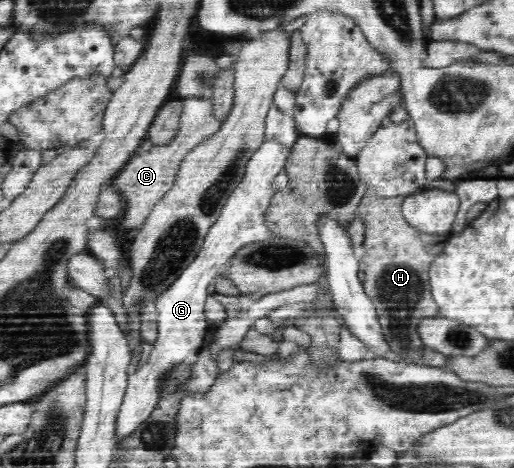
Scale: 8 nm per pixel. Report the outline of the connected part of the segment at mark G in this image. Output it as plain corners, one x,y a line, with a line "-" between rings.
266,139
261,143
261,147
258,147
246,165
242,182
229,195
219,219
209,227
193,263
183,269
179,278
155,301
158,311
158,336
152,343
153,351
147,363
128,376
125,397
116,419
116,445
119,445
119,441
125,436
131,435
151,415
152,409
160,398
160,379
171,367
183,363
190,352
201,349
205,334
212,329
207,326
207,318
205,318
205,299
207,299
209,283
225,271
228,260
243,245
276,237
264,222
264,215
270,205
271,197
275,195
275,189
271,186
272,180
284,168
289,152
292,152
292,145
285,147
277,140

